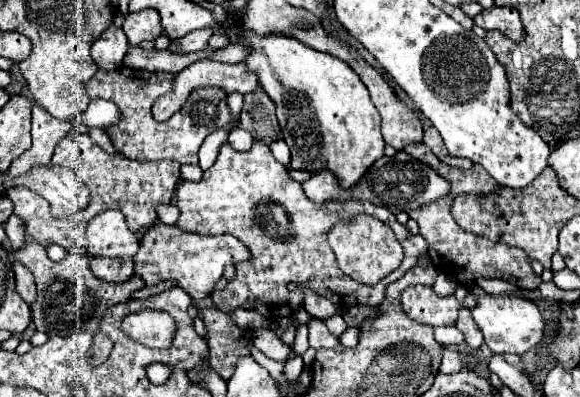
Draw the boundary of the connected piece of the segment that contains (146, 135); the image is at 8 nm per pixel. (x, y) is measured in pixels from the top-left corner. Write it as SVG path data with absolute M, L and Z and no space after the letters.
M121 66L117 70L105 72L97 70L97 74L87 82L89 98L107 98L115 102L121 110L121 122L117 126L107 128L107 136L111 138L117 152L125 154L125 158L137 162L151 162L151 160L177 160L181 164L197 164L197 152L203 140L217 128L231 122L231 114L227 110L227 94L219 88L205 86L191 92L185 106L173 114L165 122L157 122L151 116L151 104L155 102L155 86L167 90L171 84L173 74L165 72L145 72Z

